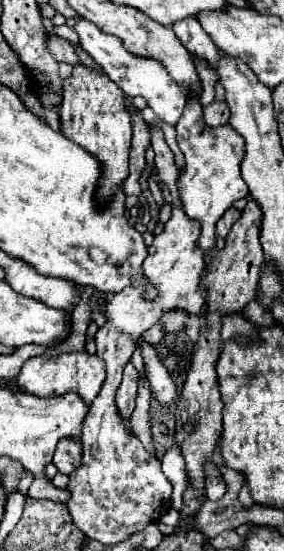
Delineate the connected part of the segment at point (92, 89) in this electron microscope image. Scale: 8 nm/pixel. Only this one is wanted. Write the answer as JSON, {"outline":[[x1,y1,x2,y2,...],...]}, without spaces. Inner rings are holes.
{"outline":[[76,65,72,77,64,79,64,101,60,107,60,131,70,141,78,143,84,151,96,157,102,167,102,177,98,179,98,205,106,205,118,187,122,187,128,177,128,157,132,139,132,119,124,107,126,95,106,77,106,73,90,71,84,65]]}

